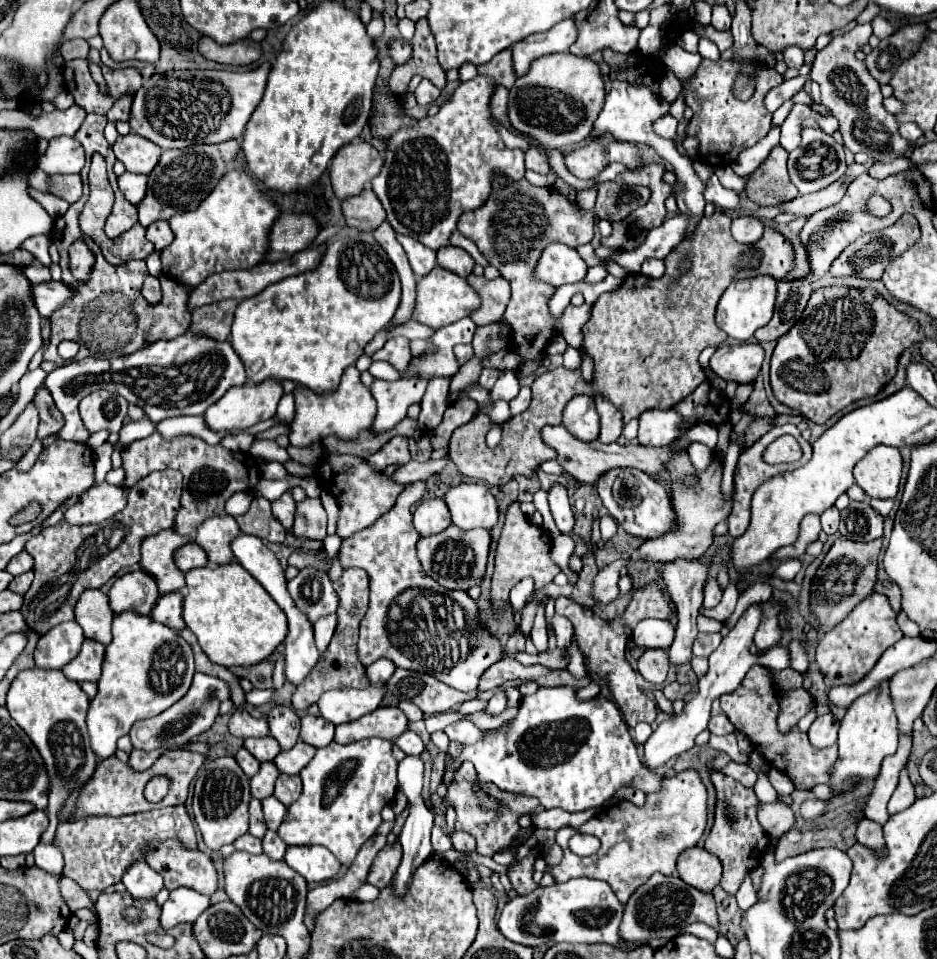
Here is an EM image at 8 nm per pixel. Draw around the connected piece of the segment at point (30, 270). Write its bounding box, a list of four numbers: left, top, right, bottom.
[24,259,52,283]

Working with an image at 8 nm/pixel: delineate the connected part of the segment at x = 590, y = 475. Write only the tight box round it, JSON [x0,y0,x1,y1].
[542,425,674,483]

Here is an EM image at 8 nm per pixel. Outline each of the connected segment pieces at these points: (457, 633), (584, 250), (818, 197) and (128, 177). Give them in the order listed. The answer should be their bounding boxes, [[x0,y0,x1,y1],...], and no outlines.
[[338,481,506,691],[578,245,604,267],[778,163,862,215],[118,171,148,205]]

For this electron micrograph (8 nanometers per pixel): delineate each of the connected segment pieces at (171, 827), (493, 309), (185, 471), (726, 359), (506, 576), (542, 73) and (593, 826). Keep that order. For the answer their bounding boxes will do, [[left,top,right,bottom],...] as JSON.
[[56,805,196,891],[468,275,510,325],[122,433,262,535],[710,343,764,385],[492,503,560,613],[508,53,606,147],[548,771,708,905]]

